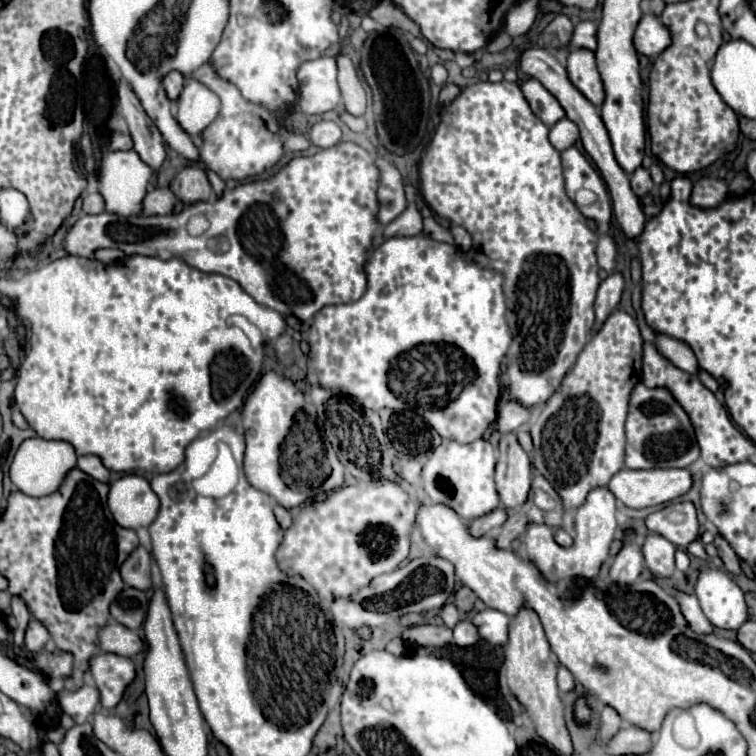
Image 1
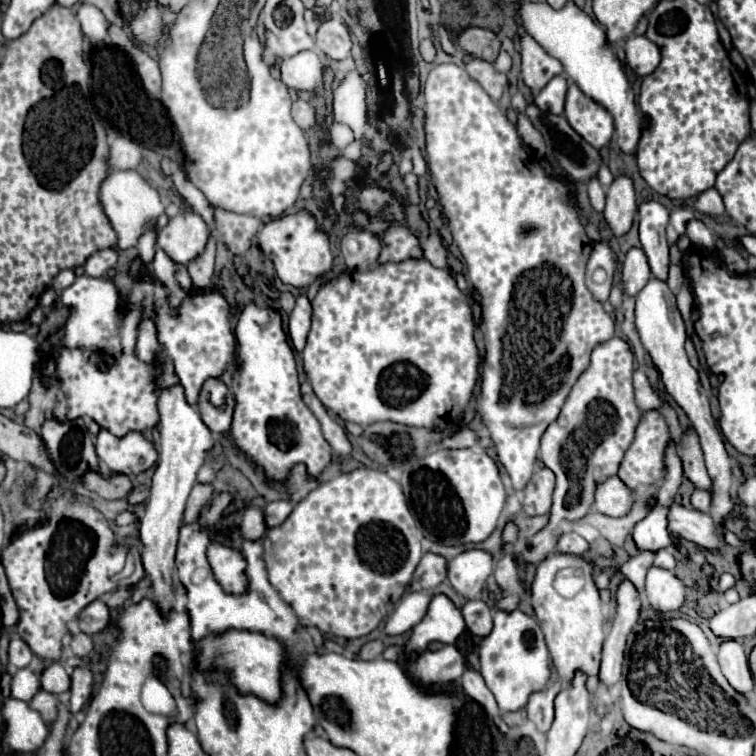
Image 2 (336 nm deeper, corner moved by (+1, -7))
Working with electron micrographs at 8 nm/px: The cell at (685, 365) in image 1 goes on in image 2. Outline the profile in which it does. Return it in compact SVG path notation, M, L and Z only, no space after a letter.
M651 278L647 282L647 286L637 294L637 302L635 302L635 326L641 338L643 348L649 352L653 366L657 368L661 382L665 386L665 392L685 410L687 418L691 420L691 426L695 428L699 442L701 442L701 450L705 456L705 466L709 470L709 476L713 480L713 502L711 502L711 516L717 524L719 534L723 532L721 524L725 522L725 518L729 516L733 502L731 502L731 488L733 488L733 460L727 456L721 434L717 430L717 424L711 416L711 408L709 408L709 398L699 382L699 372L691 366L689 356L685 352L685 342L687 342L687 328L685 322L681 318L681 312L677 308L677 300L675 294L669 290L667 282Z

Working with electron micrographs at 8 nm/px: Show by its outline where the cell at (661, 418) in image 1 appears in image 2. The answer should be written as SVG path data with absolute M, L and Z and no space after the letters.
M657 410L643 412L641 422L639 422L637 432L635 432L635 440L629 446L629 450L625 452L625 458L623 458L621 466L619 466L619 474L617 476L633 490L639 484L661 482L665 478L665 448L669 446L669 442L671 442L669 428L667 428L667 422L661 416L661 412L657 412Z

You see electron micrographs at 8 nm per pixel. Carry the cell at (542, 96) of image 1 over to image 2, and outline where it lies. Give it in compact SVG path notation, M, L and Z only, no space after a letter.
M555 76L545 88L541 88L535 98L533 104L537 104L537 108L545 110L545 112L553 112L557 116L563 114L563 102L565 102L565 92L567 92L567 82L563 76Z

